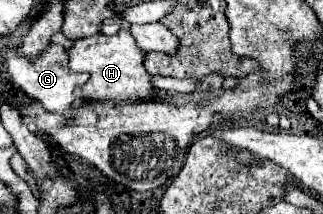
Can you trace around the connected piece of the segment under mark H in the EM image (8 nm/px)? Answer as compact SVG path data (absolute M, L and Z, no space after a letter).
M123 21L117 35L89 35L85 39L75 39L73 47L67 49L69 69L77 73L89 73L89 81L77 87L77 99L81 101L111 101L111 103L137 103L155 97L149 73L143 67L141 49L135 45L129 33L129 23Z

